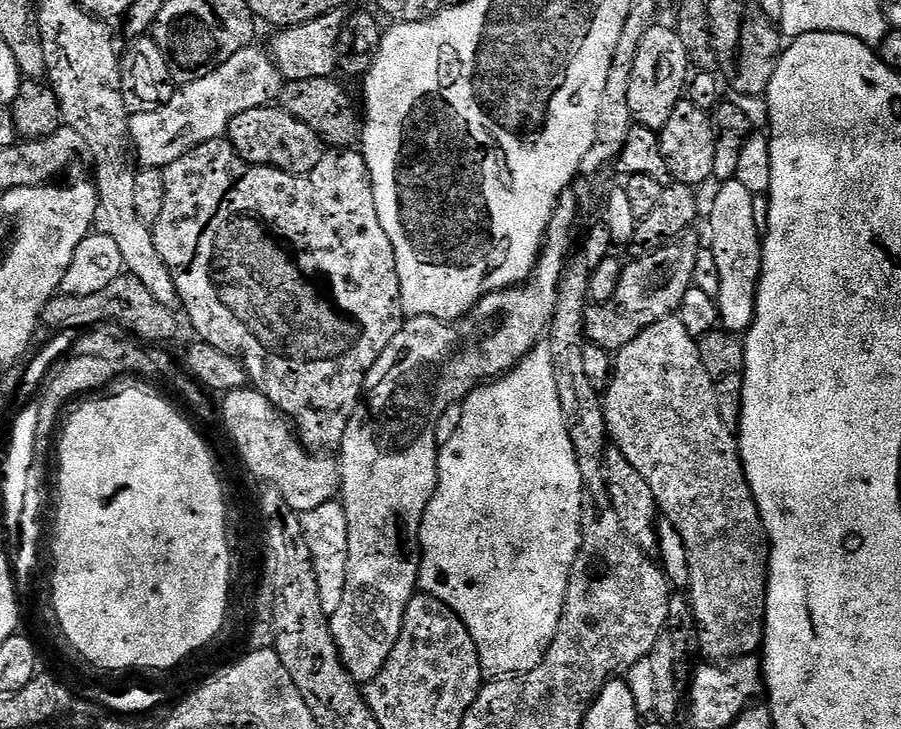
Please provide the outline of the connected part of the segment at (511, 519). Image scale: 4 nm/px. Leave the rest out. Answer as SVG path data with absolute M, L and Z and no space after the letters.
M537 346L520 359L520 363L511 372L481 384L462 401L462 422L458 426L458 434L454 434L454 438L450 438L450 442L439 449L436 457L434 498L430 498L426 506L420 527L419 591L425 596L438 598L438 602L446 602L446 606L450 606L450 610L462 618L466 630L470 630L470 638L474 638L478 646L480 661L489 677L516 676L519 672L534 670L534 666L544 661L546 650L550 642L554 642L554 634L562 618L568 579L580 549L581 522L582 474L578 474L578 458L574 454L574 442L570 442L570 434L566 430L562 402L558 402L558 386L554 383L550 354L547 347Z

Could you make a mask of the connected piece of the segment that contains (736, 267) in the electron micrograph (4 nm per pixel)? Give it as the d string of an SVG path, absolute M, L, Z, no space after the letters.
M735 178L725 180L719 185L716 197L712 200L712 209L707 209L708 228L712 231L710 247L714 262L718 262L720 294L716 304L720 307L720 324L723 331L737 334L747 333L756 317L756 295L760 285L762 270L762 228L756 223L754 196L742 182Z

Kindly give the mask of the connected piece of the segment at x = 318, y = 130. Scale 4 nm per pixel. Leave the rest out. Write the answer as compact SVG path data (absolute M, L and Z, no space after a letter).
M332 76L322 78L302 78L301 80L290 80L285 83L278 97L279 107L289 112L298 122L304 122L314 130L314 134L324 141L325 145L332 150L348 150L352 144L361 139L362 116L352 105L348 92Z

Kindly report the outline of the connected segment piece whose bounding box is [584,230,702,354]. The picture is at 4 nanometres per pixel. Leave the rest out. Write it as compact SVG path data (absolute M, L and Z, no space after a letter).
M689 230L665 248L632 258L636 260L624 264L618 278L618 290L614 290L614 298L610 298L610 302L605 304L589 303L584 312L587 343L597 344L615 354L634 342L634 338L638 338L642 330L654 326L654 322L679 313L686 290L694 287L698 254L702 247L702 241L694 233L695 231Z

